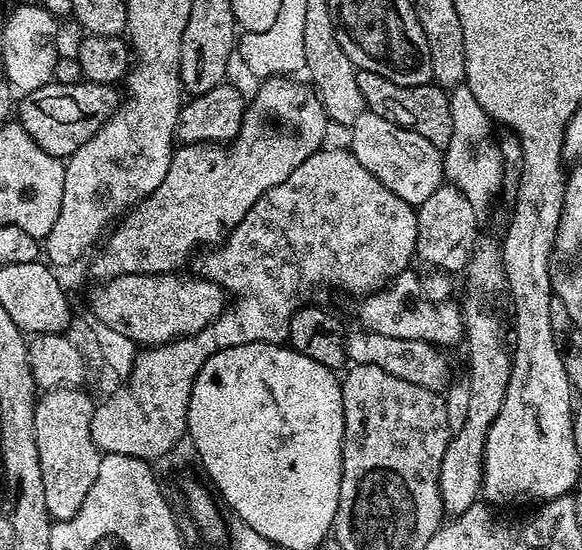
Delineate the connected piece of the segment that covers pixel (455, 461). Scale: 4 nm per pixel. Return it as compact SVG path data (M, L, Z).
M469 310L464 314L464 342L470 345L470 378L468 377L468 417L464 424L451 437L446 444L444 460L440 460L440 500L443 511L447 515L461 516L474 503L479 501L482 493L482 465L484 464L484 448L488 430L500 416L500 404L504 404L504 396L508 392L508 380L510 379L511 351L506 350L506 336L502 332L501 322L490 310Z

